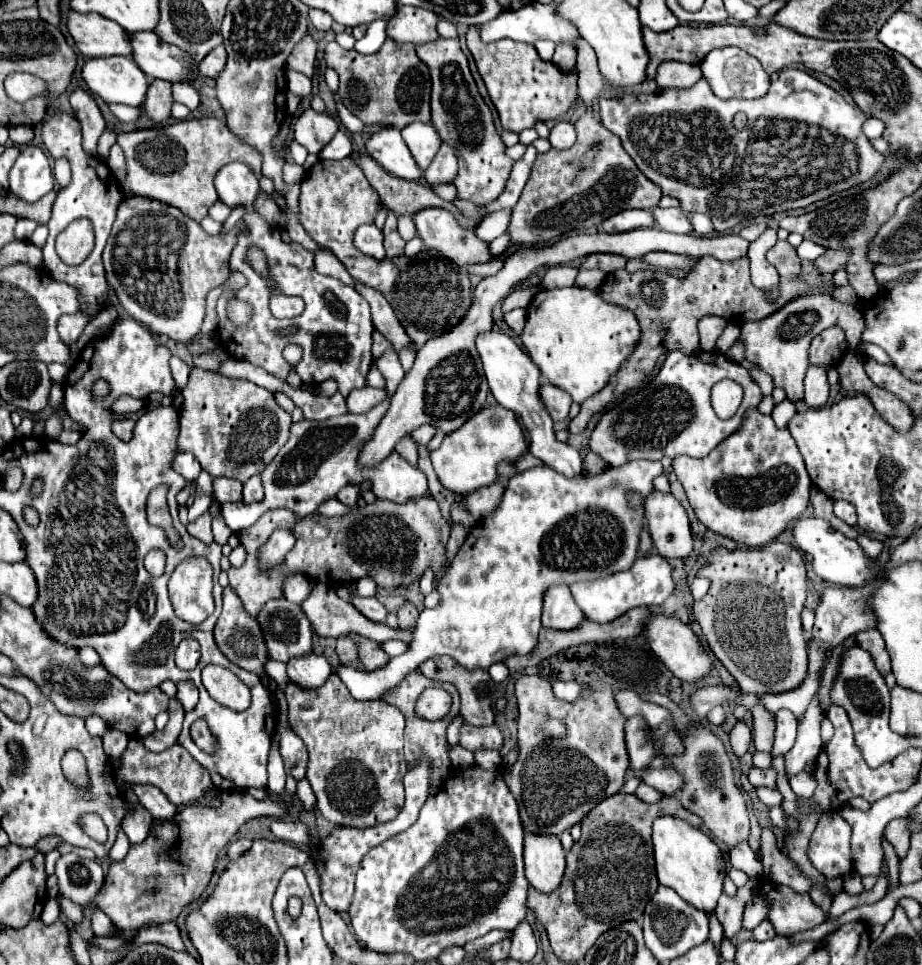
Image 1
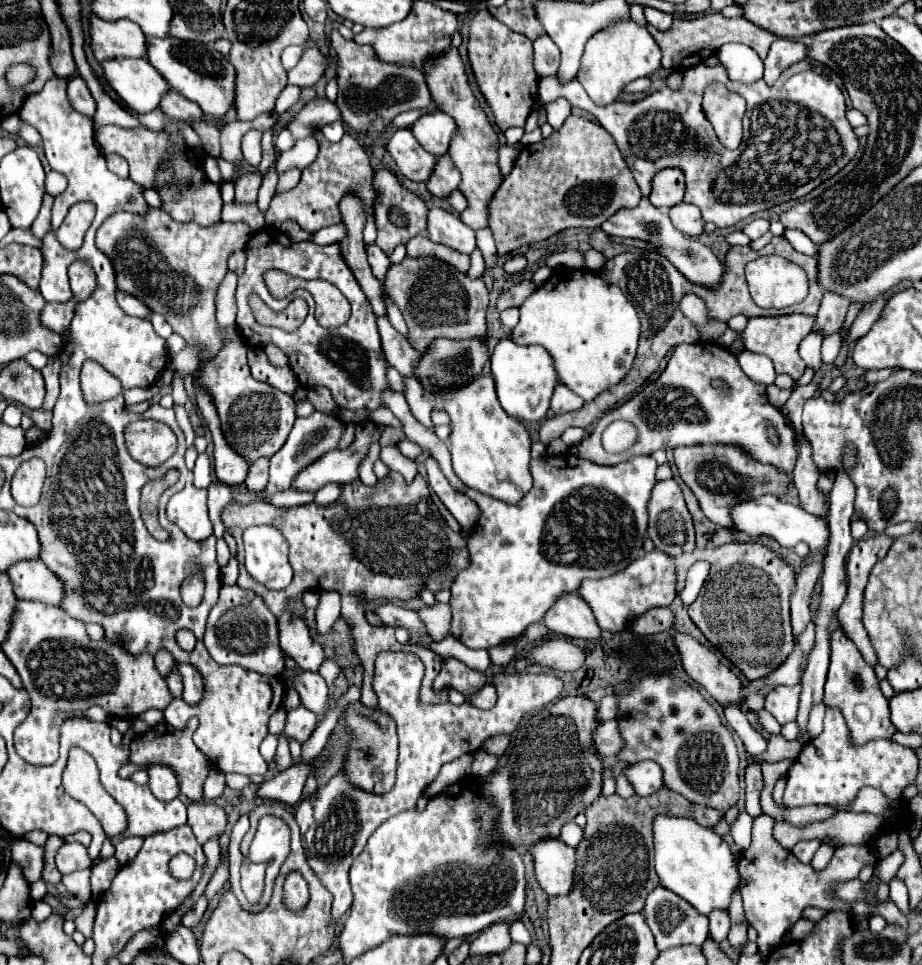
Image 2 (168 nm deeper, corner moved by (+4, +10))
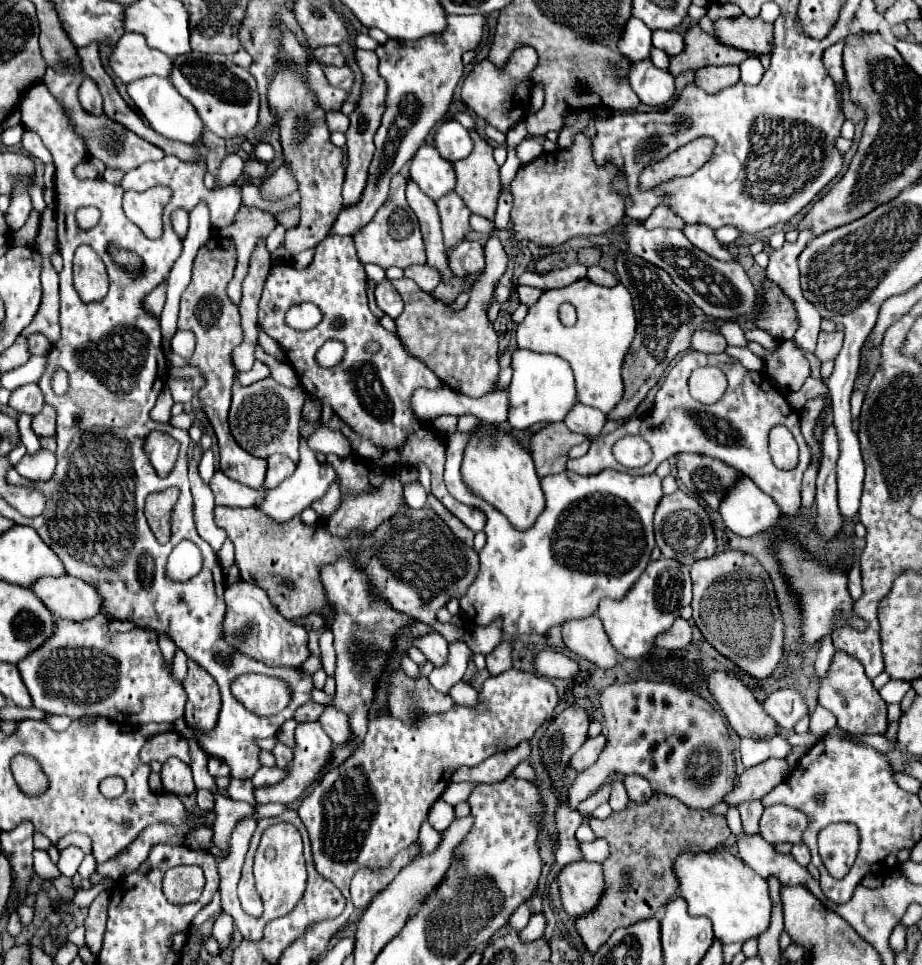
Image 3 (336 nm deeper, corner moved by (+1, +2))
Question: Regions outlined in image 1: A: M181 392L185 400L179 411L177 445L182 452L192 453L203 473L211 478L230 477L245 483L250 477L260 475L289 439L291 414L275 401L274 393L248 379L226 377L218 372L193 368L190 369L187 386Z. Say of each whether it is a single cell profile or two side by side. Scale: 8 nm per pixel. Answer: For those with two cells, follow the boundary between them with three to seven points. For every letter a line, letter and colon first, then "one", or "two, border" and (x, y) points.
A: one

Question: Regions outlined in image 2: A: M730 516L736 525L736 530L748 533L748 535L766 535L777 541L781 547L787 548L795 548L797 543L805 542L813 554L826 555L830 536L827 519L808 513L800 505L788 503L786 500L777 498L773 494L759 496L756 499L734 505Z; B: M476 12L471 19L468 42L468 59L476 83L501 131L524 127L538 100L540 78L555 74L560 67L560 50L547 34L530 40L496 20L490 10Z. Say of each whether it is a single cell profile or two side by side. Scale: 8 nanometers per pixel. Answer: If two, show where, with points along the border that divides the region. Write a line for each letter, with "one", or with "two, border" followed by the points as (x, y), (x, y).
A: one
B: two, border (532, 40), (533, 66), (539, 78)

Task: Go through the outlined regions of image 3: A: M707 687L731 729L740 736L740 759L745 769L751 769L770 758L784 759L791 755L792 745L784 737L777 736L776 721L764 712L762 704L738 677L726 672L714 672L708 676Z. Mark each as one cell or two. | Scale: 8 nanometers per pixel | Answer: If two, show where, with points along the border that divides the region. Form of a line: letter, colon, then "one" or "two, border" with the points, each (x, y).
A: two, border (776, 736), (757, 739), (740, 738)

